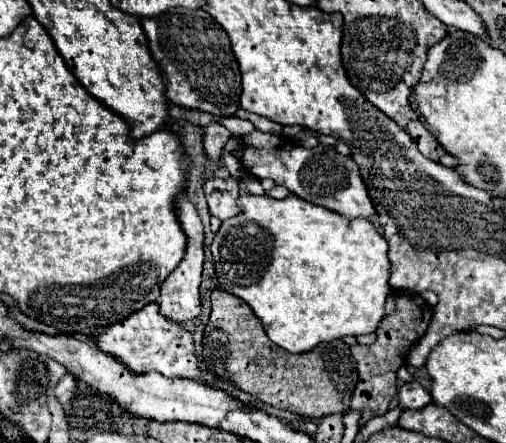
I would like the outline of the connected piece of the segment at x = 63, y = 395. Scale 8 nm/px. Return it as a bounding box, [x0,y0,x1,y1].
[56,373,78,403]

